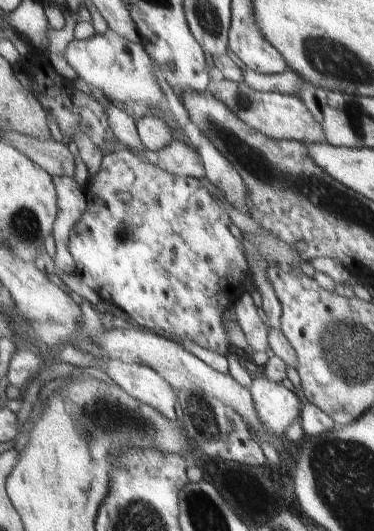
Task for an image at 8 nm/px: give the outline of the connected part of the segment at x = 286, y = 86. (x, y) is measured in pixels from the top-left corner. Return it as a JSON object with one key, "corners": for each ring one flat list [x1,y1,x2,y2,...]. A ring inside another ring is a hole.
{"corners":[[246,64,242,65,245,82,259,92,280,92,300,96,305,89,305,79,294,70,283,74,261,74]]}

